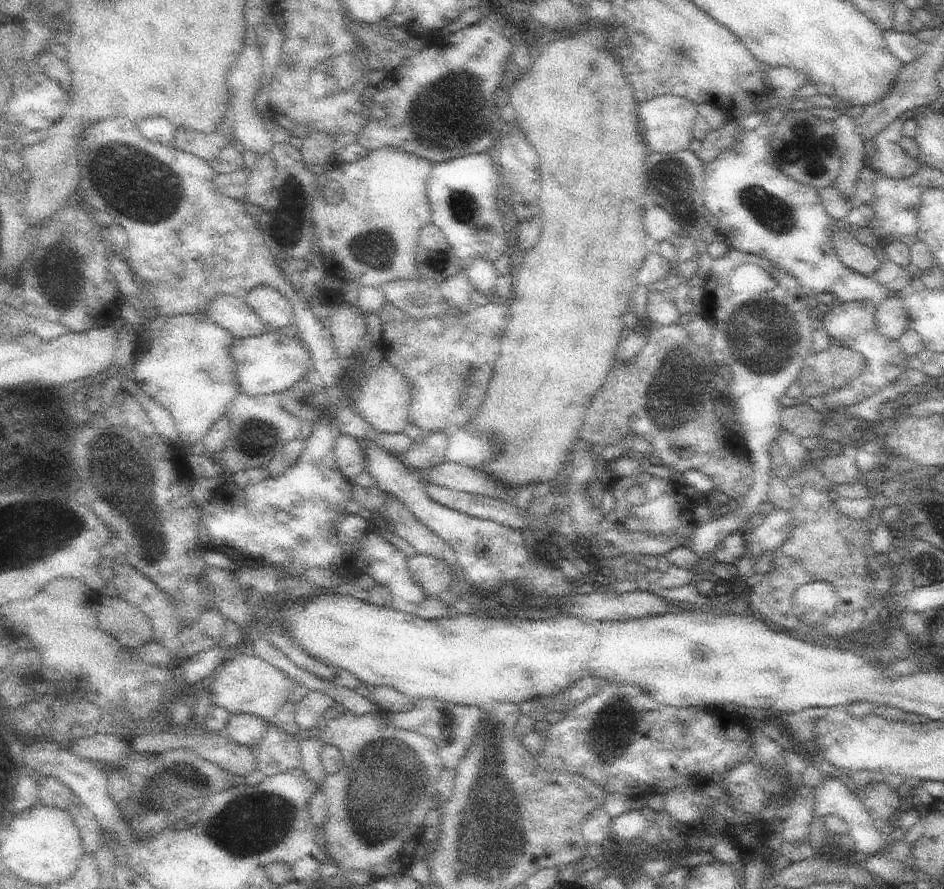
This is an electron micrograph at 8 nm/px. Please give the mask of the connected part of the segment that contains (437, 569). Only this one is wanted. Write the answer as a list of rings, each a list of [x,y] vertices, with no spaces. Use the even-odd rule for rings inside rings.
[[[414,555],[407,559],[407,568],[414,582],[422,586],[428,597],[438,597],[452,582],[452,568],[434,556]]]

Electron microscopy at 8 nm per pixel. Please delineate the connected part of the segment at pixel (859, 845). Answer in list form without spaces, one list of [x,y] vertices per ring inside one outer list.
[[[826,775],[826,780],[824,780],[820,786],[815,786],[815,788],[814,798],[816,802],[813,813],[814,818],[819,820],[824,816],[832,814],[844,818],[851,828],[853,840],[855,841],[855,854],[872,856],[894,842],[889,834],[881,831],[879,827],[880,824],[870,816],[868,809],[864,806],[864,802],[854,794],[847,780]]]

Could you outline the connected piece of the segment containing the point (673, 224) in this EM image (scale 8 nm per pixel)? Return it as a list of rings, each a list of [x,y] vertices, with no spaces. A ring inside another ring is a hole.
[[[656,204],[646,206],[643,224],[650,241],[654,243],[679,240],[679,232],[682,228],[678,221],[674,220],[674,216],[666,212],[662,206]]]

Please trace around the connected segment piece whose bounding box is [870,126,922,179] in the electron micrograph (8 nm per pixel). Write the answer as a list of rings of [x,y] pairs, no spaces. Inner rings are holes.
[[[888,126],[876,138],[876,151],[870,166],[888,178],[901,179],[912,176],[920,170],[921,162],[912,158],[899,143],[892,141],[892,126]]]

